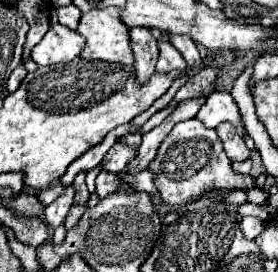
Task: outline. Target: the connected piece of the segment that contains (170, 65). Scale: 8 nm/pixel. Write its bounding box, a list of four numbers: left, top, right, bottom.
[157,37,187,73]

